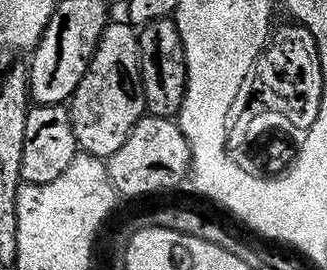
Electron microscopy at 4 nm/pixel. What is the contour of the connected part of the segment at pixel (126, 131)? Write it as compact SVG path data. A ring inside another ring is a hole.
M108 23L87 64L87 75L70 95L69 118L80 130L82 151L90 157L109 160L123 150L139 119L144 117L145 102L140 97L139 39L138 31L130 23Z

